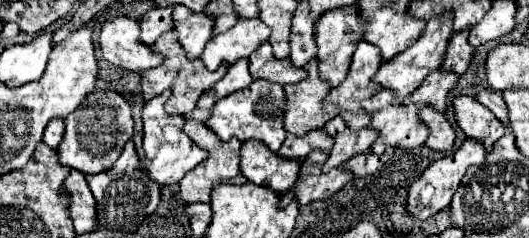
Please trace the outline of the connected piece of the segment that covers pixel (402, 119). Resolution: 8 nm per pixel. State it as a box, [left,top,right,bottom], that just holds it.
[360,89,428,155]

